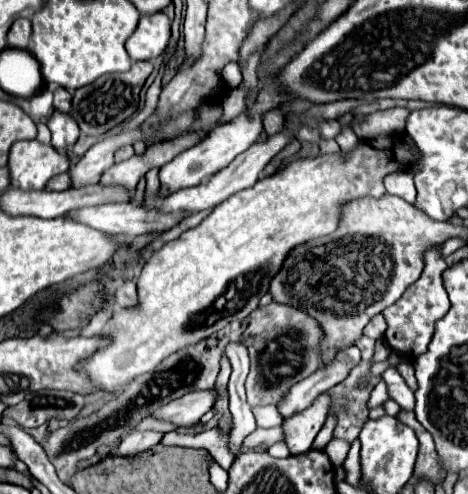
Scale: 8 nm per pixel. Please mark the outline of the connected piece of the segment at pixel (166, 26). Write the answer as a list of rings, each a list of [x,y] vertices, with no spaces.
[[[164,12],[142,16],[138,28],[126,42],[132,60],[154,60],[164,54],[170,40],[170,20]]]

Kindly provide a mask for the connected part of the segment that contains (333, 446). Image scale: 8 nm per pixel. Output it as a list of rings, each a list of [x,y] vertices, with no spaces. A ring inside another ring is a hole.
[[[332,438],[326,446],[326,452],[328,452],[334,466],[340,466],[346,460],[348,450],[350,450],[350,444],[346,440],[338,440],[338,438]]]

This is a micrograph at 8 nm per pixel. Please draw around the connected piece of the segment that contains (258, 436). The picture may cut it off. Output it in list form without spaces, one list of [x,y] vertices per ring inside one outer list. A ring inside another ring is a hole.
[[[280,426],[270,428],[270,430],[258,428],[256,432],[252,432],[252,436],[248,436],[248,440],[244,440],[244,446],[248,446],[248,448],[252,448],[252,446],[260,446],[260,444],[268,444],[268,446],[272,446],[272,444],[276,444],[276,442],[280,442],[280,440],[284,440],[284,436],[282,436],[282,428],[280,428]]]

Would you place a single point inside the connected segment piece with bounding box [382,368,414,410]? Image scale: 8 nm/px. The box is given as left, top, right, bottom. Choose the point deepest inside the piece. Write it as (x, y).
(397, 390)

